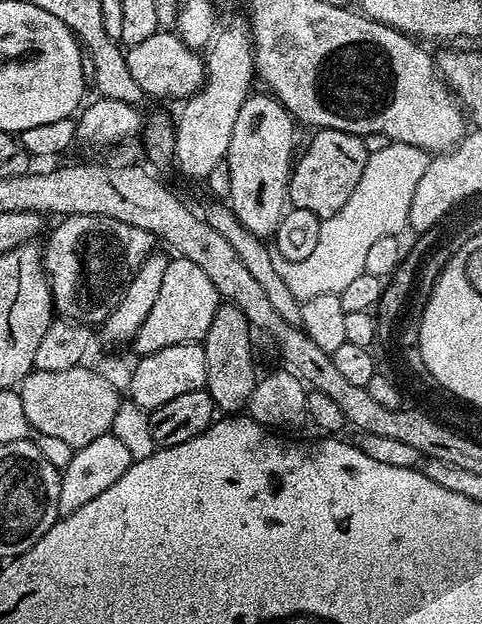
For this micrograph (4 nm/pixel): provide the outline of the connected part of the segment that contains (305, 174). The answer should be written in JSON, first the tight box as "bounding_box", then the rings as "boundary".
{"bounding_box":[288,128,367,221],"boundary":[[[319,128],[313,135],[291,167],[288,200],[293,207],[312,210],[312,214],[324,221],[343,208],[352,190],[356,190],[356,182],[360,182],[360,174],[364,174],[367,152],[362,137],[351,132]]]}

